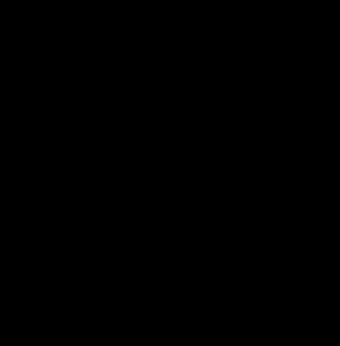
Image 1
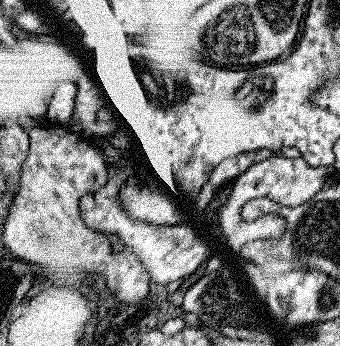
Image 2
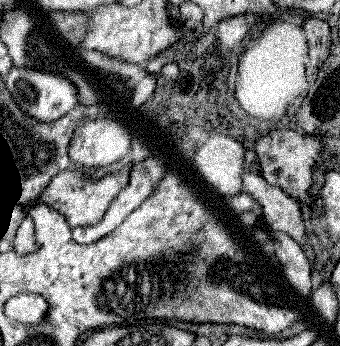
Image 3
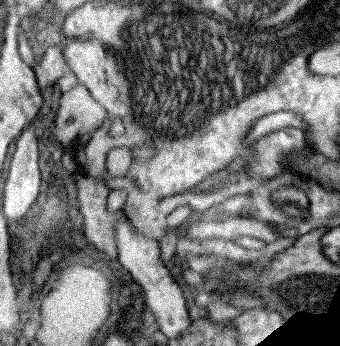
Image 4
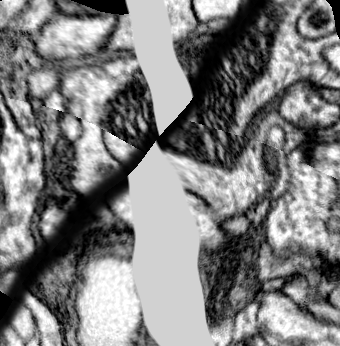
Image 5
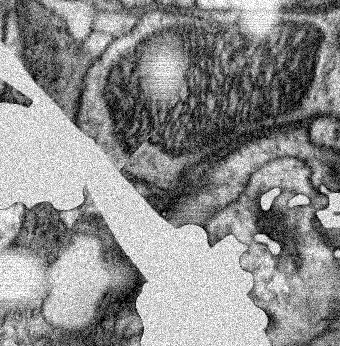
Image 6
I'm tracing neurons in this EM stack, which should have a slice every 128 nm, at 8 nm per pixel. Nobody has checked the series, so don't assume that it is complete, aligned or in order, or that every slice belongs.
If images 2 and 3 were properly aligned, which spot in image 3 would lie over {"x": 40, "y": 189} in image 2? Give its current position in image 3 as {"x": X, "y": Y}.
{"x": 314, "y": 178}

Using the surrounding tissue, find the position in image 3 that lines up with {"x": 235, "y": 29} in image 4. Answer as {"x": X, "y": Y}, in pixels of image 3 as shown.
{"x": 138, "y": 330}

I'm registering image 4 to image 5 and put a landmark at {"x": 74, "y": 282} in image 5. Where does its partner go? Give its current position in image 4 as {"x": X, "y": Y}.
{"x": 56, "y": 261}

